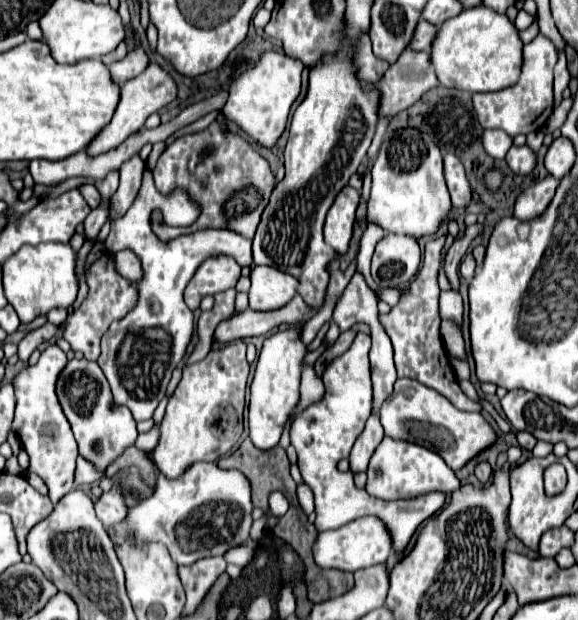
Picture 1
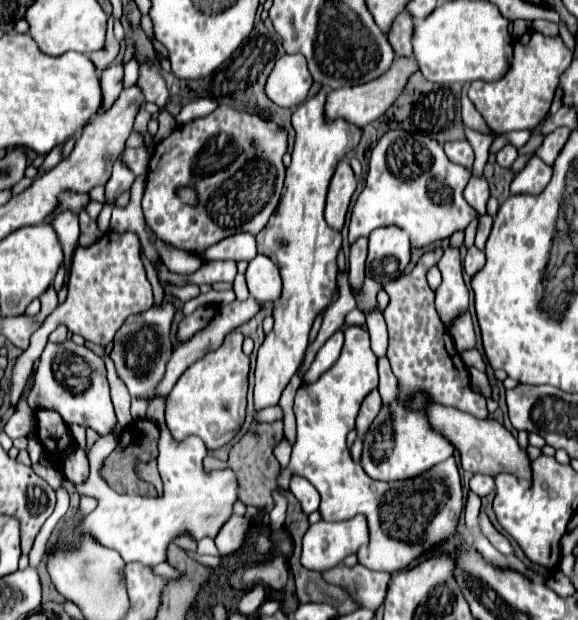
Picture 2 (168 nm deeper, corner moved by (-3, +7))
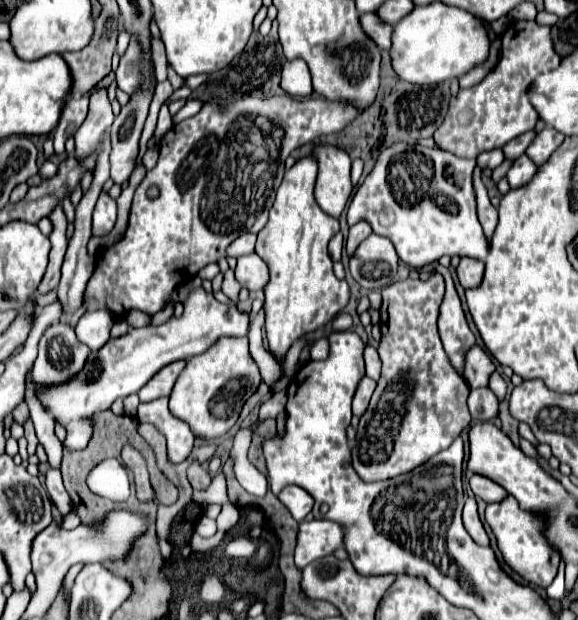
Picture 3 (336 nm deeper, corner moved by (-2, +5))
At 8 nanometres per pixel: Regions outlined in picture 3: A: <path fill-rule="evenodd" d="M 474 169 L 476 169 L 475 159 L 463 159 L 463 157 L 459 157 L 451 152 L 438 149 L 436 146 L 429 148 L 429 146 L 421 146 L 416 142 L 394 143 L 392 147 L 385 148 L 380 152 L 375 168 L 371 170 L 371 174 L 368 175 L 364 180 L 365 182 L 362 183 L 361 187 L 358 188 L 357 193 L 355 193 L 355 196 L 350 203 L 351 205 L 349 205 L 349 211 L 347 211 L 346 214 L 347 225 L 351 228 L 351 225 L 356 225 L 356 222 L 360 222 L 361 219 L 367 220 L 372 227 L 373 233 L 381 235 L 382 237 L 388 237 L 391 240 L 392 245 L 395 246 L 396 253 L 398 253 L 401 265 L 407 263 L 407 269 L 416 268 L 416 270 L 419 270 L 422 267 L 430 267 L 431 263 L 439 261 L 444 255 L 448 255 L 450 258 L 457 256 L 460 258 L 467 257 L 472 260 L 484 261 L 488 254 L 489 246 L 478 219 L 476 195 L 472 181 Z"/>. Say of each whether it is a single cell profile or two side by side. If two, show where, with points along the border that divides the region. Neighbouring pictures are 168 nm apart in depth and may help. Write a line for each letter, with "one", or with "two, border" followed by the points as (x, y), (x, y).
A: one

